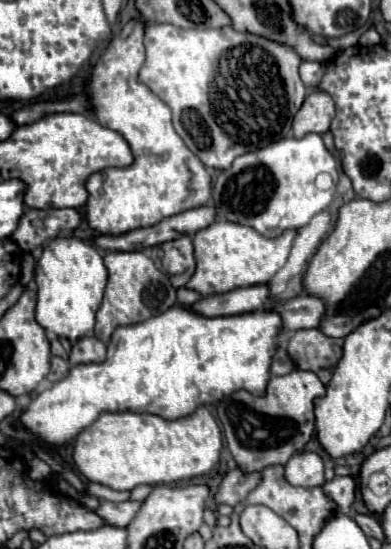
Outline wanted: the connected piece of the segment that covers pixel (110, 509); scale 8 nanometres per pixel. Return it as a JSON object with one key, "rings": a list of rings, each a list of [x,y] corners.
{"rings":[[[103,501],[101,507],[97,509],[97,513],[99,513],[109,525],[127,527],[127,525],[133,521],[133,517],[137,515],[139,509],[141,509],[141,501],[123,501],[123,503]]]}

